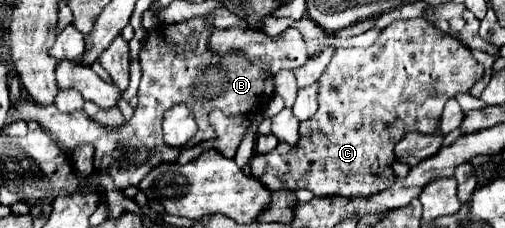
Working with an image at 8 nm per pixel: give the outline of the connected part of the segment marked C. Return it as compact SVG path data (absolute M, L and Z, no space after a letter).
M405 19L397 20L393 22L389 27L385 27L377 41L367 47L367 49L337 49L329 67L323 71L321 79L319 79L319 109L317 113L303 121L299 125L299 143L297 147L289 147L287 143L279 143L275 147L275 151L269 151L267 155L255 155L251 159L251 173L269 189L269 191L277 191L277 189L283 189L283 191L295 191L295 189L309 189L311 193L323 197L323 195L345 195L345 197L351 197L351 195L371 195L375 191L381 191L383 187L387 187L387 183L393 181L395 173L391 171L391 163L395 161L395 155L393 155L393 149L395 145L399 143L399 139L403 139L403 135L411 133L411 131L417 131L417 133L423 133L423 135L431 135L437 131L439 127L439 119L441 119L441 113L443 113L443 105L449 97L455 97L459 93L467 93L483 75L483 65L479 61L475 61L473 53L459 41L459 39L453 39L451 35L439 31L433 23L425 21L425 19Z

